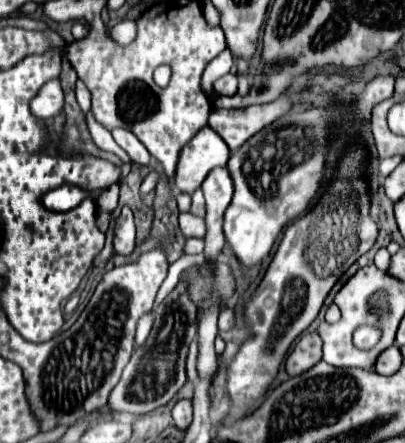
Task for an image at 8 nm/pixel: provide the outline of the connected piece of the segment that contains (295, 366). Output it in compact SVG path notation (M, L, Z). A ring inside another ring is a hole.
M304 332L286 358L288 376L298 376L322 360L322 338L316 332Z

